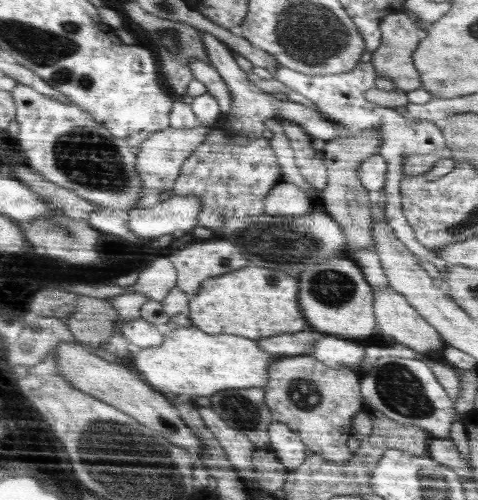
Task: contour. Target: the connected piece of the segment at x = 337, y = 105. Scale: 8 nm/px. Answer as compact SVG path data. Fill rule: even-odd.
M361 62L361 65L357 65L356 68L353 68L347 73L341 73L337 75L305 75L297 71L293 71L285 66L279 66L276 69L277 72L274 73L279 81L283 82L283 85L286 85L290 90L296 91L305 97L305 99L311 99L313 105L315 105L316 110L320 111L327 119L331 119L333 123L337 125L342 125L344 127L345 136L355 136L359 133L365 133L366 131L372 131L372 129L378 129L380 133L380 139L383 140L381 143L381 151L378 153L381 157L387 158L388 171L387 171L387 185L385 186L386 193L386 222L388 226L393 229L395 237L403 243L403 245L414 255L421 259L431 261L435 267L441 273L441 276L444 278L445 282L448 277L449 265L445 263L442 259L436 257L433 251L429 251L424 245L421 245L417 238L414 236L414 231L409 225L409 222L406 220L406 217L403 215L403 208L401 205L401 194L400 194L400 181L403 179L402 175L402 160L405 159L406 155L417 154L427 155L428 153L438 153L441 151L446 152L447 148L444 143L444 137L441 129L439 129L433 122L427 120L419 120L416 122L404 114L398 113L393 108L384 108L365 99L364 93L368 89L375 88L374 81L376 80L376 73L373 67L373 64L369 62Z

